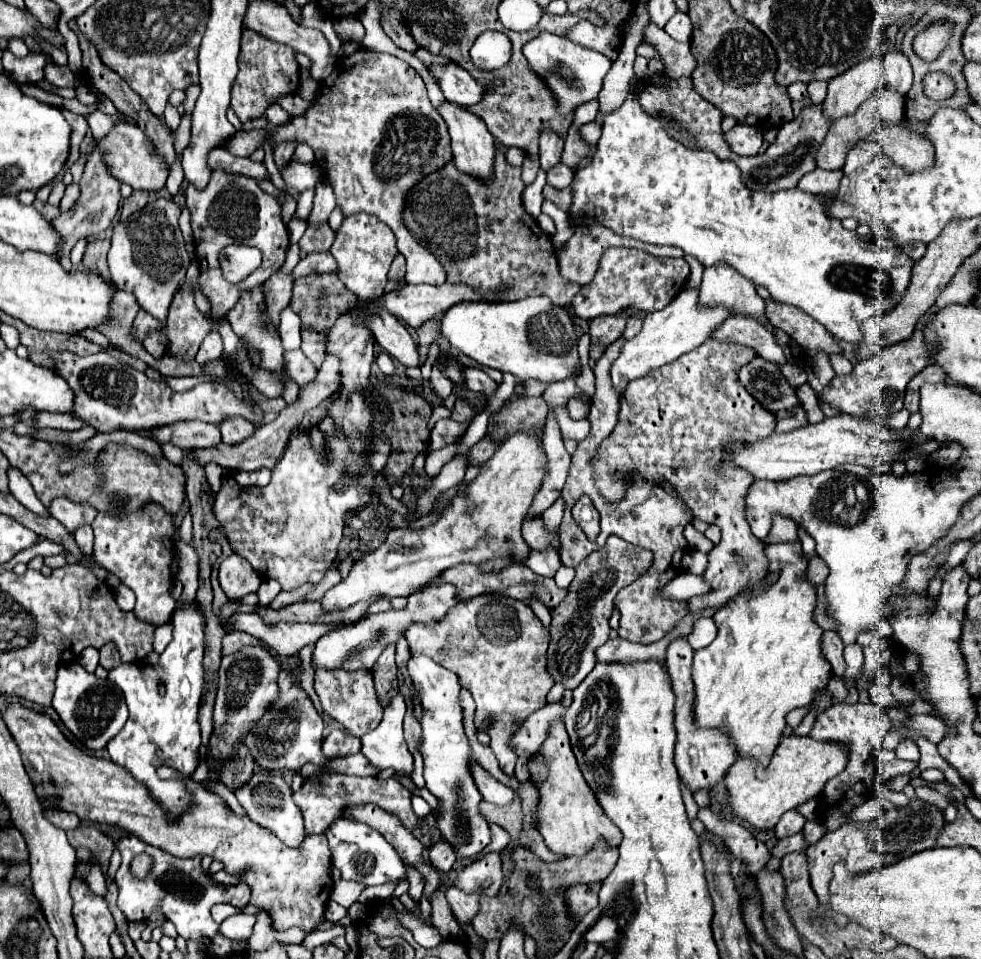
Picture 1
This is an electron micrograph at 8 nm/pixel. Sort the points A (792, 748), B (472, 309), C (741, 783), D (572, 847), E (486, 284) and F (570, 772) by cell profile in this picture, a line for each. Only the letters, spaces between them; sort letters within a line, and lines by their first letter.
A C
B
D F
E

